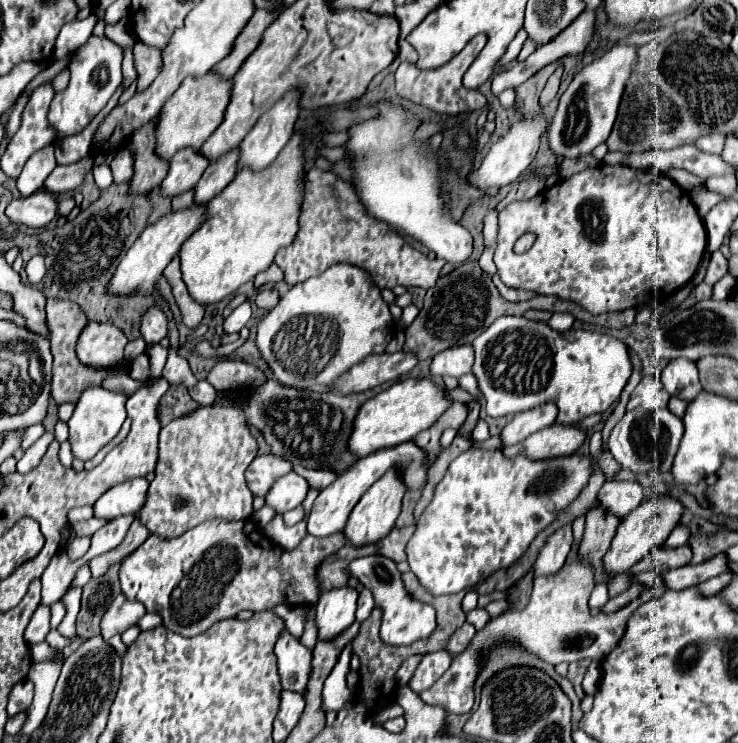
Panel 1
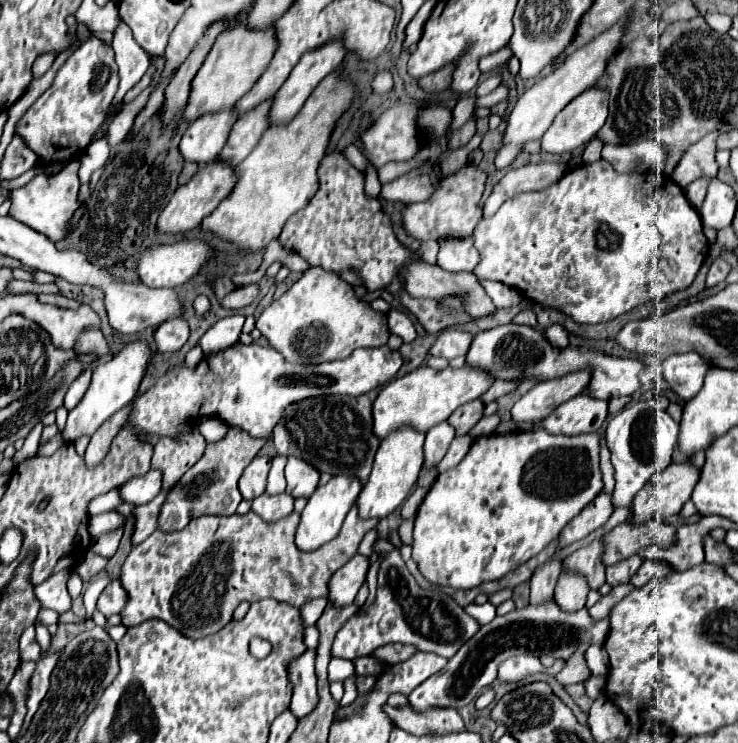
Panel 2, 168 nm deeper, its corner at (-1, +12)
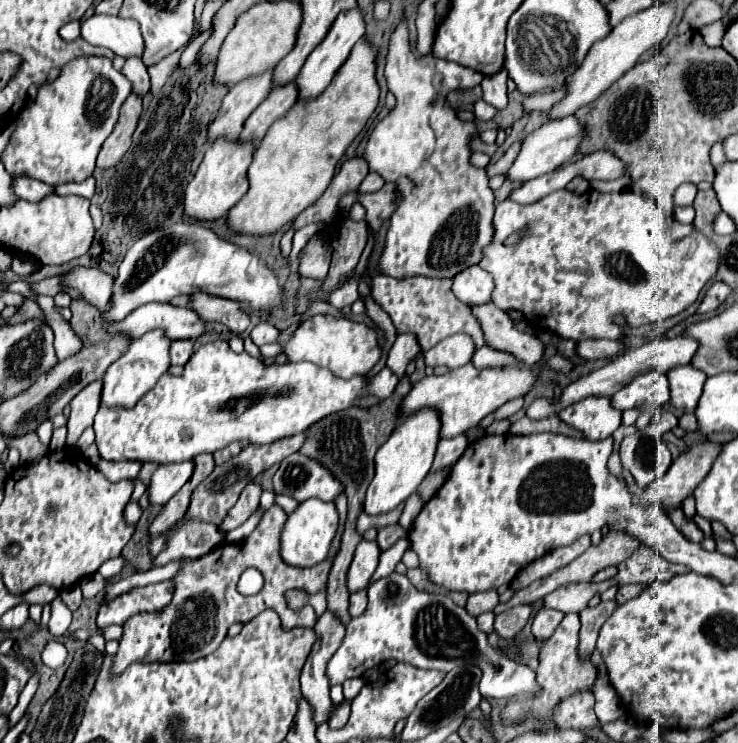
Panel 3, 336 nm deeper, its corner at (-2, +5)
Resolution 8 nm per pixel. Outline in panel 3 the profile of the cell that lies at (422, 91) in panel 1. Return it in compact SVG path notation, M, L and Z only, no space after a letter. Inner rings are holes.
M504 67L496 75L484 77L484 81L482 81L484 99L492 107L496 107L496 109L504 109L506 103L508 103L508 97L506 97L506 81L508 81L508 71Z

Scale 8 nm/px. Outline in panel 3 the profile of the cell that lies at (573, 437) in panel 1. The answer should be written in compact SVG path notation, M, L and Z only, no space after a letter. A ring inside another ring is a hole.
M588 397L560 411L560 419L586 439L600 441L618 429L620 411L612 409L608 397Z

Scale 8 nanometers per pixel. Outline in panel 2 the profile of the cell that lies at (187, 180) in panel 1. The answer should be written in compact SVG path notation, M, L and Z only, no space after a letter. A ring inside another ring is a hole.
M229 108L203 114L199 120L195 120L187 128L179 146L185 162L203 164L207 160L215 160L237 118L235 108Z

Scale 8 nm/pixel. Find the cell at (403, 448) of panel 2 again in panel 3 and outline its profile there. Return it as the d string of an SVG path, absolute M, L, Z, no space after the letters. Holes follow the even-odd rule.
M422 409L400 423L390 439L378 449L376 453L376 475L366 491L364 511L368 515L382 515L392 509L396 509L400 503L404 503L422 483L422 479L428 475L430 465L434 461L436 443L440 441L440 421L438 413L432 409Z

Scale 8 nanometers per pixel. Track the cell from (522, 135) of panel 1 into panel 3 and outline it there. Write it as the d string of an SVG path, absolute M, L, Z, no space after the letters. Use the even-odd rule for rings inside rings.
M658 3L658 5L652 5L640 13L634 13L634 15L628 15L626 19L622 19L606 35L606 39L600 39L600 41L596 41L594 47L590 47L584 63L580 63L580 67L572 73L572 79L568 79L568 83L564 83L566 95L546 111L548 121L560 119L564 115L574 115L580 107L592 103L592 99L598 99L612 83L616 83L626 71L630 71L638 63L638 59L644 51L648 51L650 47L654 47L656 43L660 43L666 37L672 17L674 17L674 5Z

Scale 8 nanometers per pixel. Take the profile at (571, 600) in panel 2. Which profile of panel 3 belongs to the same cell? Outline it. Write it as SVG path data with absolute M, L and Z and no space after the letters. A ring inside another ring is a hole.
M568 613L564 615L562 623L558 625L558 629L554 631L554 635L548 639L546 647L540 653L540 667L536 669L536 679L542 685L542 693L538 693L534 699L528 701L516 701L516 703L508 703L502 709L502 717L506 721L514 721L518 717L522 717L524 713L534 713L540 719L552 719L552 707L556 703L560 703L564 697L580 691L580 689L590 689L594 683L594 667L588 661L580 661L578 657L578 629L580 629L580 617L578 613Z

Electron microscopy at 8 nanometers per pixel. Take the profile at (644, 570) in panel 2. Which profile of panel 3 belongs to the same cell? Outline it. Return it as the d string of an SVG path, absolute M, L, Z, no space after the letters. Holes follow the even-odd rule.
M640 583L622 585L622 587L618 587L618 595L616 595L616 601L622 605L622 603L626 603L628 599L632 599L632 597L640 595L640 591L642 591L642 585L640 585Z

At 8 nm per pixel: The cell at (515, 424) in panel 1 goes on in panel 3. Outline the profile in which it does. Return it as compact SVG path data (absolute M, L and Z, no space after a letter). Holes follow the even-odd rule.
M658 337L658 339L652 339L648 343L644 343L642 347L638 349L632 349L620 357L616 357L614 361L610 361L608 365L580 377L578 381L570 383L568 387L564 387L564 391L560 393L558 399L550 399L550 397L538 397L530 403L530 407L526 409L526 417L530 419L544 419L544 417L550 417L550 415L558 415L560 409L568 407L570 403L578 403L580 399L586 399L590 395L600 395L600 397L610 397L612 393L616 393L620 387L624 387L626 383L630 383L636 375L644 373L644 371L650 371L650 369L656 369L660 373L668 373L672 367L676 365L686 365L690 363L690 359L694 357L698 349L698 341L690 339L690 337L674 337L674 339L664 339L664 337Z

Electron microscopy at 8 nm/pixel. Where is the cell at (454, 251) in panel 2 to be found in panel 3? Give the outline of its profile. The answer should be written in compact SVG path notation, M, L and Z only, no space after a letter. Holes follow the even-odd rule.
M480 265L466 267L452 279L454 295L466 305L482 305L490 301L492 293L492 275L488 275Z

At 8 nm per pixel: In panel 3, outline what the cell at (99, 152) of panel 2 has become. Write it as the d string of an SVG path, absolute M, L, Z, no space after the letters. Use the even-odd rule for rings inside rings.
M90 175L88 179L80 181L80 183L62 183L56 187L58 195L82 195L82 197L92 197L96 193L96 179L94 175Z

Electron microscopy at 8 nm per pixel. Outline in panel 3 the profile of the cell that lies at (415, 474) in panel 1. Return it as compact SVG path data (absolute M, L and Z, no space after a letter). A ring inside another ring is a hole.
M308 499L300 503L298 509L292 515L288 515L286 527L282 531L282 549L280 549L282 559L296 567L312 567L324 561L330 551L332 539L336 537L338 521L340 521L340 515L338 515L336 503L324 503L320 499Z

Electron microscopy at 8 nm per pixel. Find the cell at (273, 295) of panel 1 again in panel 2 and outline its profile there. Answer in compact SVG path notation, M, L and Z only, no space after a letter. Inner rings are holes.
M255 284L239 286L233 292L229 292L225 298L221 298L219 304L229 310L241 310L241 308L249 306L257 298L257 294L259 294L259 286L255 286Z

